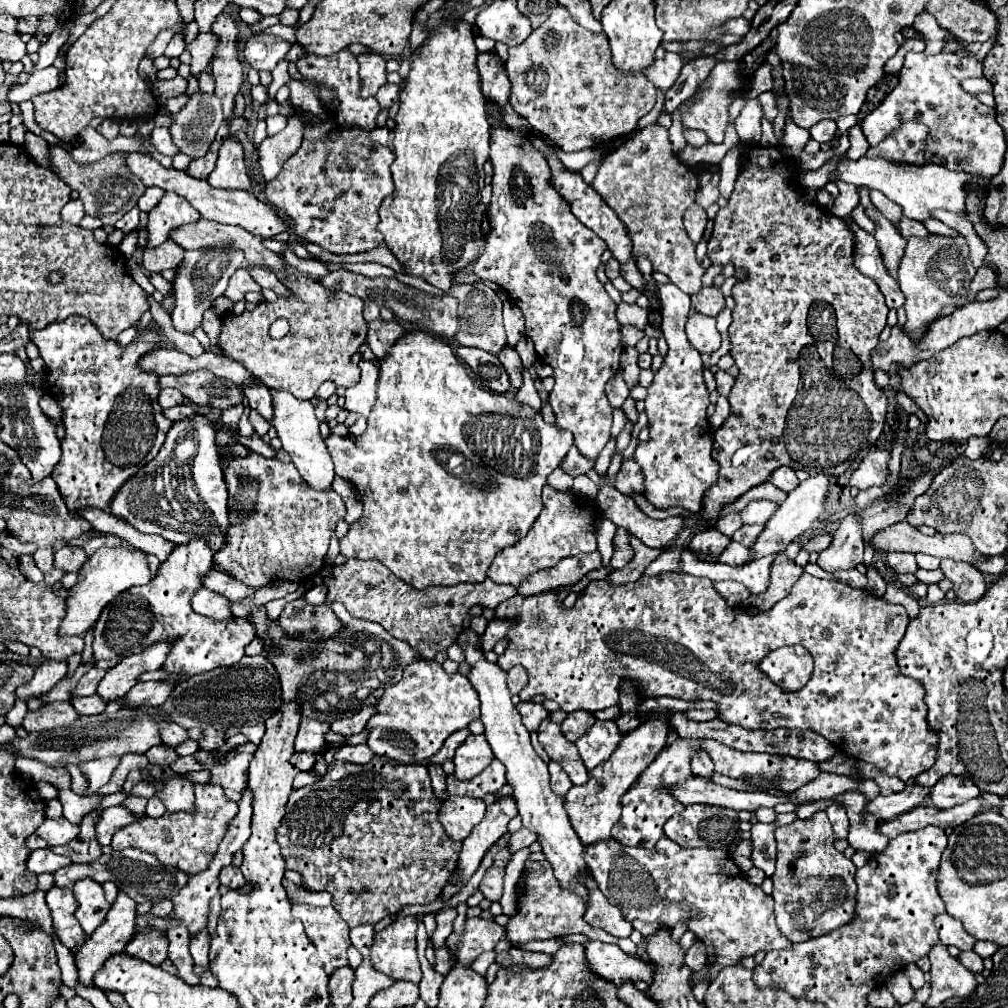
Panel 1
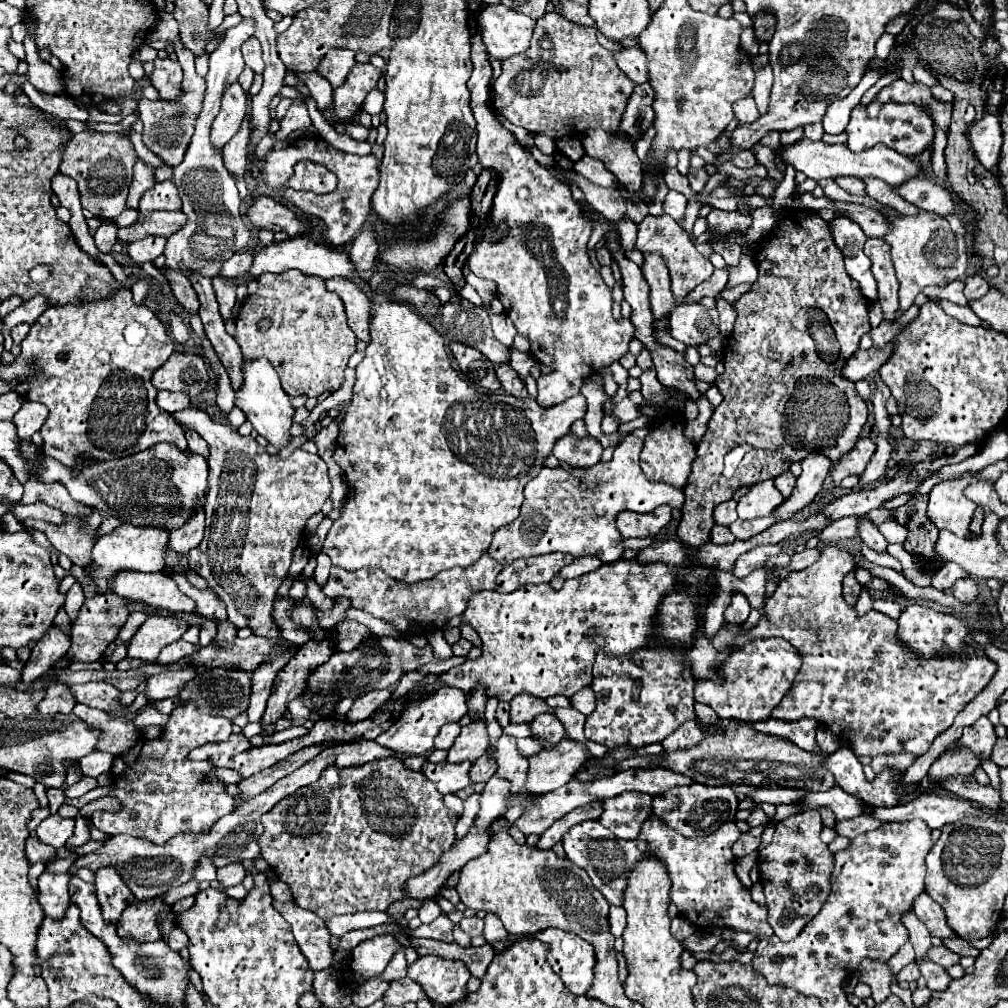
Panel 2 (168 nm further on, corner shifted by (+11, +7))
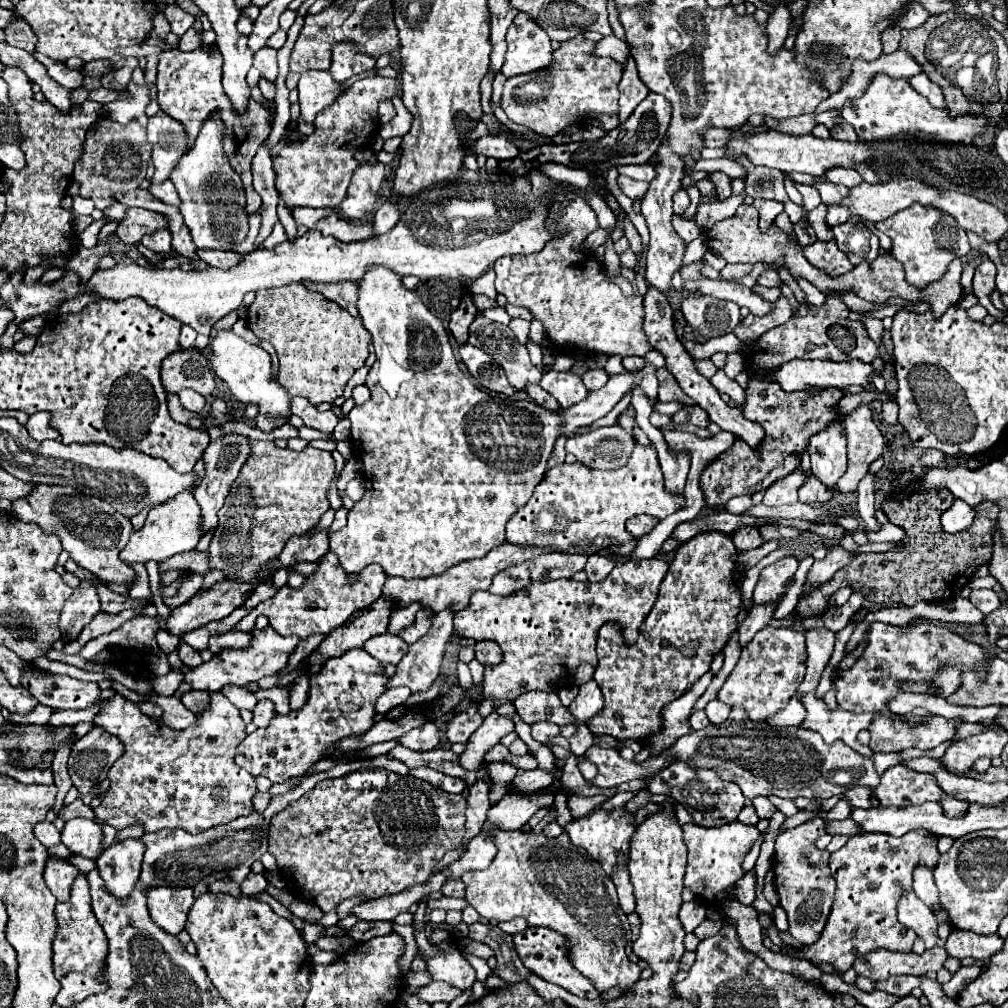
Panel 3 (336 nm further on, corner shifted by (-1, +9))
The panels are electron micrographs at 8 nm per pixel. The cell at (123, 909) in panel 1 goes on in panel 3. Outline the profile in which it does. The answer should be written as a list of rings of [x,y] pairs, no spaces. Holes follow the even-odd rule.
[[[123,840],[113,846],[109,846],[99,858],[97,858],[97,868],[101,878],[105,880],[105,888],[117,896],[119,900],[127,900],[131,892],[135,890],[135,884],[139,880],[139,870],[141,870],[141,860],[143,860],[145,846],[139,840]]]

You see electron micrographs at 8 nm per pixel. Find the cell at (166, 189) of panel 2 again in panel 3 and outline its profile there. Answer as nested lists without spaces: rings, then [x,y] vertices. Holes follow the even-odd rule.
[[[165,180],[161,184],[151,184],[149,186],[149,192],[161,200],[163,204],[171,204],[171,206],[179,206],[181,204],[181,198],[177,196],[177,190],[173,188],[173,182],[171,180]]]

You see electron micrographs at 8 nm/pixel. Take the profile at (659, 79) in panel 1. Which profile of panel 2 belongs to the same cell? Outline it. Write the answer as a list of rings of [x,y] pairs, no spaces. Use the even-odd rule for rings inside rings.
[[[623,48],[619,52],[613,52],[613,58],[629,80],[633,80],[635,84],[647,82],[647,56],[643,50]]]

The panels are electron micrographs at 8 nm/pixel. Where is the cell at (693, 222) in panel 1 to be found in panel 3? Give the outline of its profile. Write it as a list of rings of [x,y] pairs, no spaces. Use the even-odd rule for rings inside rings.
[[[679,190],[677,192],[677,196],[673,196],[673,202],[675,202],[675,214],[683,214],[687,208],[689,208],[689,204],[691,204],[691,200],[689,200],[689,194],[687,194],[687,190]]]

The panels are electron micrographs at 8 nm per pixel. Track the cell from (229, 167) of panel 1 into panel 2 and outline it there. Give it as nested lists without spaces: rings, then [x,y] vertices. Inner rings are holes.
[[[233,82],[225,88],[221,98],[221,110],[211,128],[211,142],[217,148],[223,148],[239,130],[241,120],[247,110],[247,94],[243,92],[239,82]]]

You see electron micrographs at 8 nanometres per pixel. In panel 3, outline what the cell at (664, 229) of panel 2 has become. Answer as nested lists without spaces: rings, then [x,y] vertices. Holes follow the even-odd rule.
[[[697,260],[697,262],[691,262],[691,264],[687,264],[687,266],[683,266],[679,272],[681,272],[681,278],[683,278],[683,282],[691,282],[691,280],[703,280],[705,276],[701,274],[701,266],[703,266],[705,262],[703,260]]]

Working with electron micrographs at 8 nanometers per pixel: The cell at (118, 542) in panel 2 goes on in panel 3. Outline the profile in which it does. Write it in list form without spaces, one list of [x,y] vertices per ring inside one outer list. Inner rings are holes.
[[[181,492],[173,500],[151,508],[151,512],[147,514],[145,526],[141,530],[135,530],[127,546],[121,550],[123,560],[141,562],[141,564],[155,560],[161,564],[179,552],[189,552],[197,546],[199,538],[203,536],[199,526],[201,526],[201,510],[197,508],[197,502],[193,500],[193,492]]]

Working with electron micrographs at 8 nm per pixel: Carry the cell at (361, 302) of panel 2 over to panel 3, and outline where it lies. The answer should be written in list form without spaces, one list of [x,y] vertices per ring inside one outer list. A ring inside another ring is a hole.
[[[341,280],[341,282],[333,282],[333,284],[305,284],[309,290],[321,292],[325,294],[325,298],[337,302],[341,308],[345,308],[349,314],[359,316],[357,310],[357,282],[349,282],[349,280]]]

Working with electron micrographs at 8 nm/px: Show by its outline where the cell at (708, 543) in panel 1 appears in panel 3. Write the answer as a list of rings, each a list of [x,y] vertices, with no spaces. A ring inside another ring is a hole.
[[[745,526],[745,528],[735,530],[731,534],[731,538],[733,538],[733,544],[737,546],[739,552],[745,552],[745,550],[751,550],[751,548],[757,548],[763,544],[757,528],[753,528],[753,526]]]

